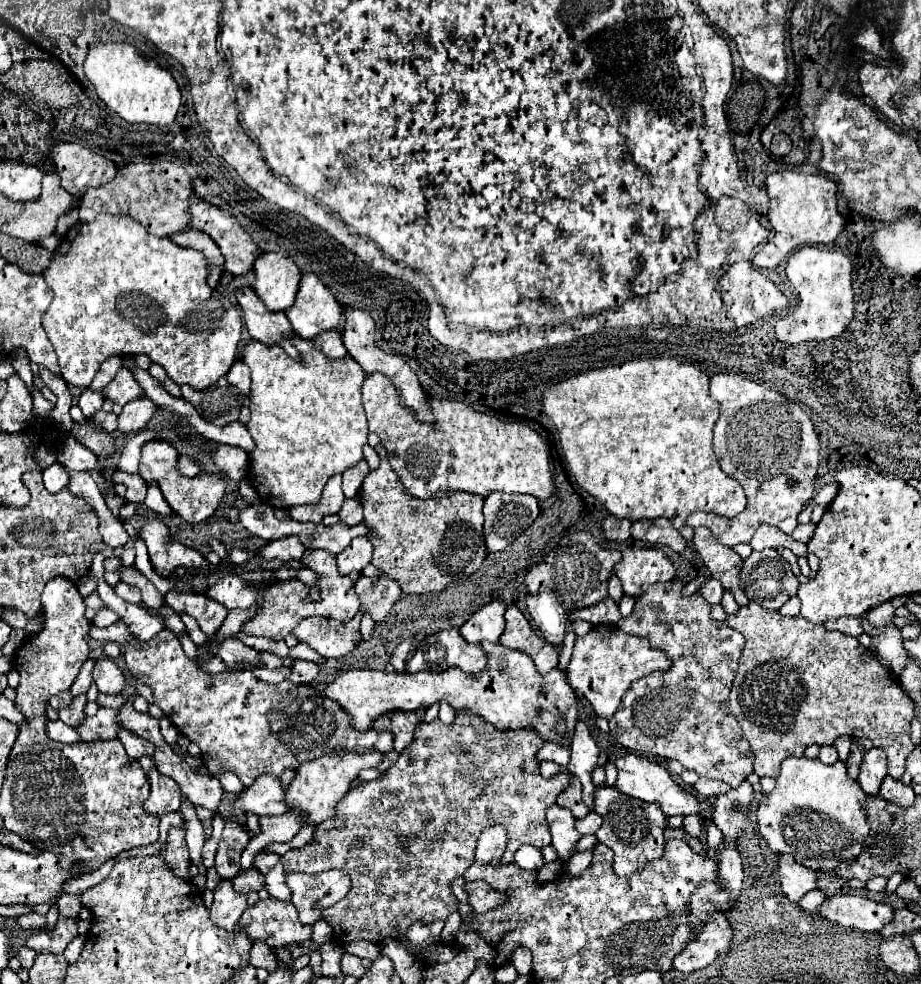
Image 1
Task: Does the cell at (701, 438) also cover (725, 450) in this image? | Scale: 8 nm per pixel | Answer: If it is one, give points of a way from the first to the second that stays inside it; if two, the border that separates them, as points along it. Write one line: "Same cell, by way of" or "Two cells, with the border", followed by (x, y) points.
Two cells, with the border (741, 487), (741, 484), (734, 477), (727, 475), (721, 469), (713, 449), (712, 438), (714, 428), (720, 417), (718, 403)

